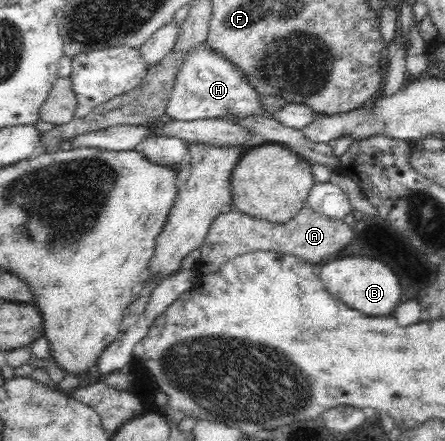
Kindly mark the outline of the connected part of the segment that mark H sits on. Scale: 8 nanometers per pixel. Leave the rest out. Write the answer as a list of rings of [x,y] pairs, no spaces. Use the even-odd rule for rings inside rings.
[[[202,45],[187,54],[173,92],[169,97],[165,116],[171,120],[193,121],[201,119],[231,119],[246,115],[267,117],[266,112],[259,106],[259,94],[249,87],[244,75],[232,66],[223,56],[218,56],[207,46]]]

